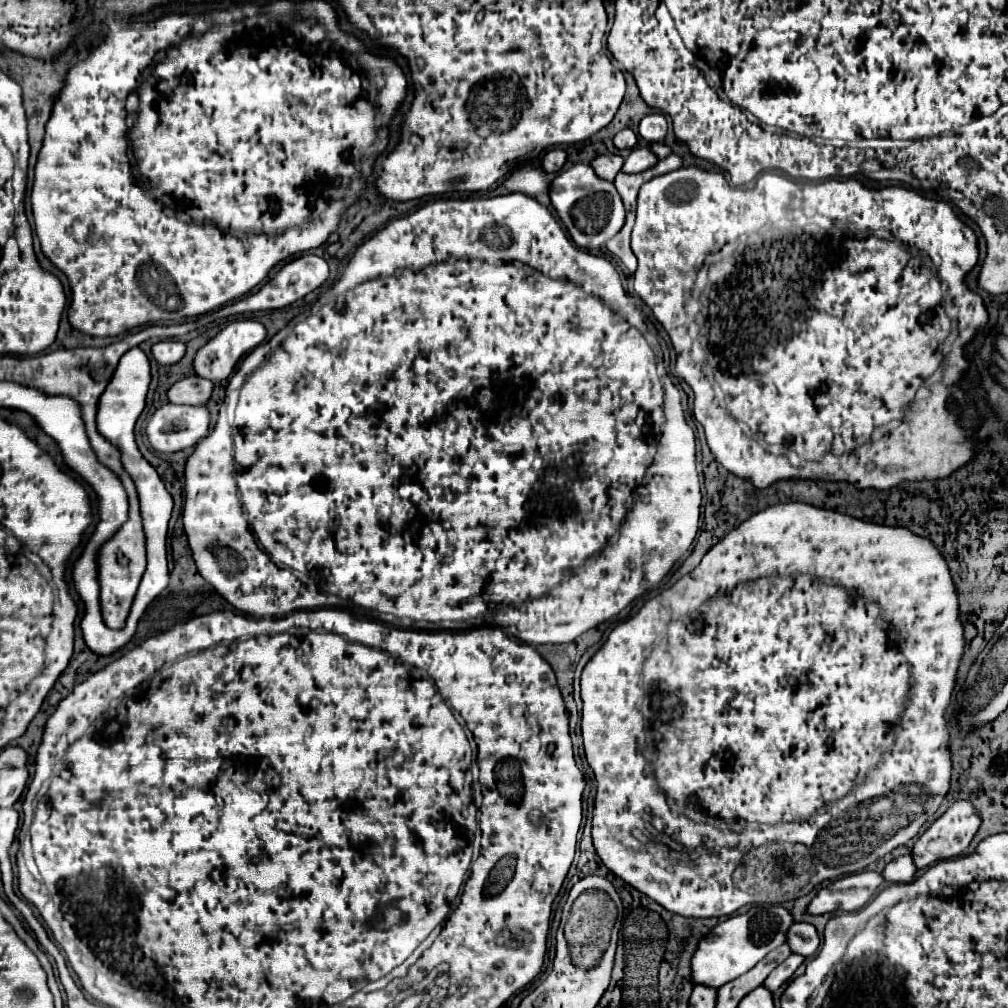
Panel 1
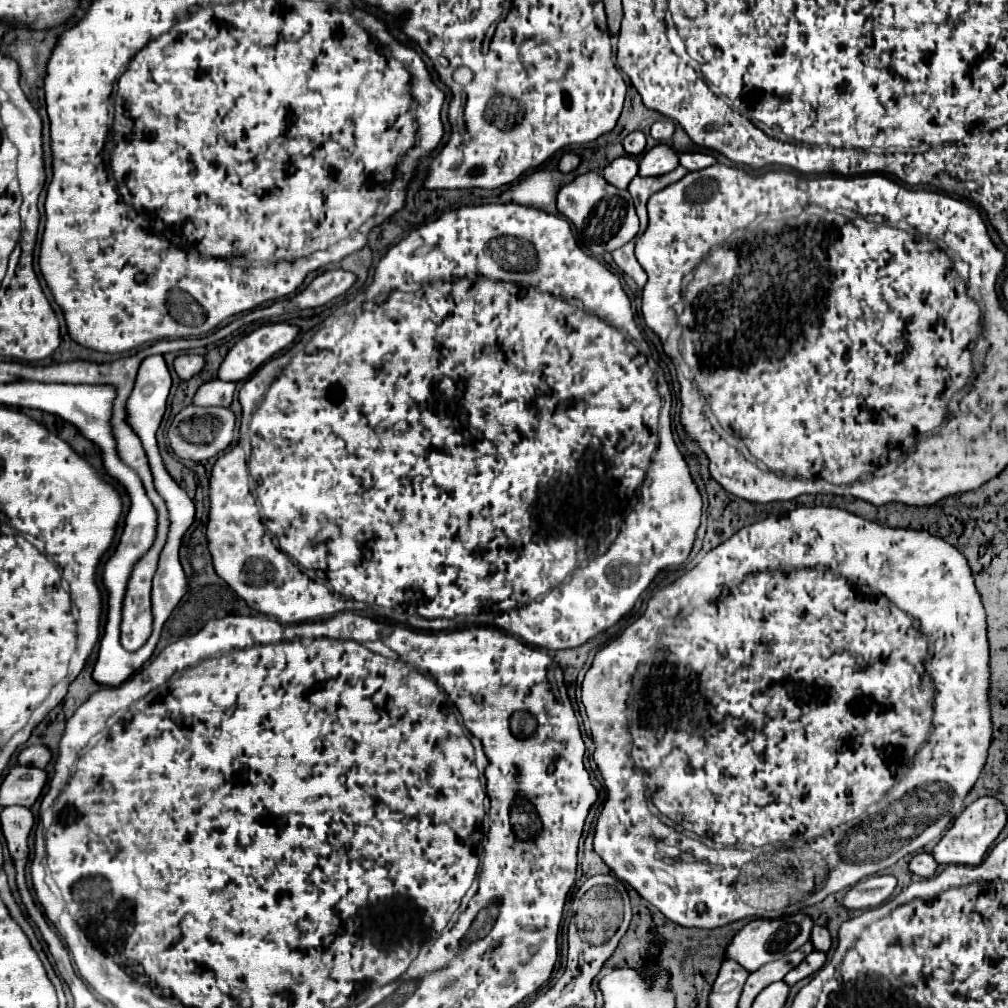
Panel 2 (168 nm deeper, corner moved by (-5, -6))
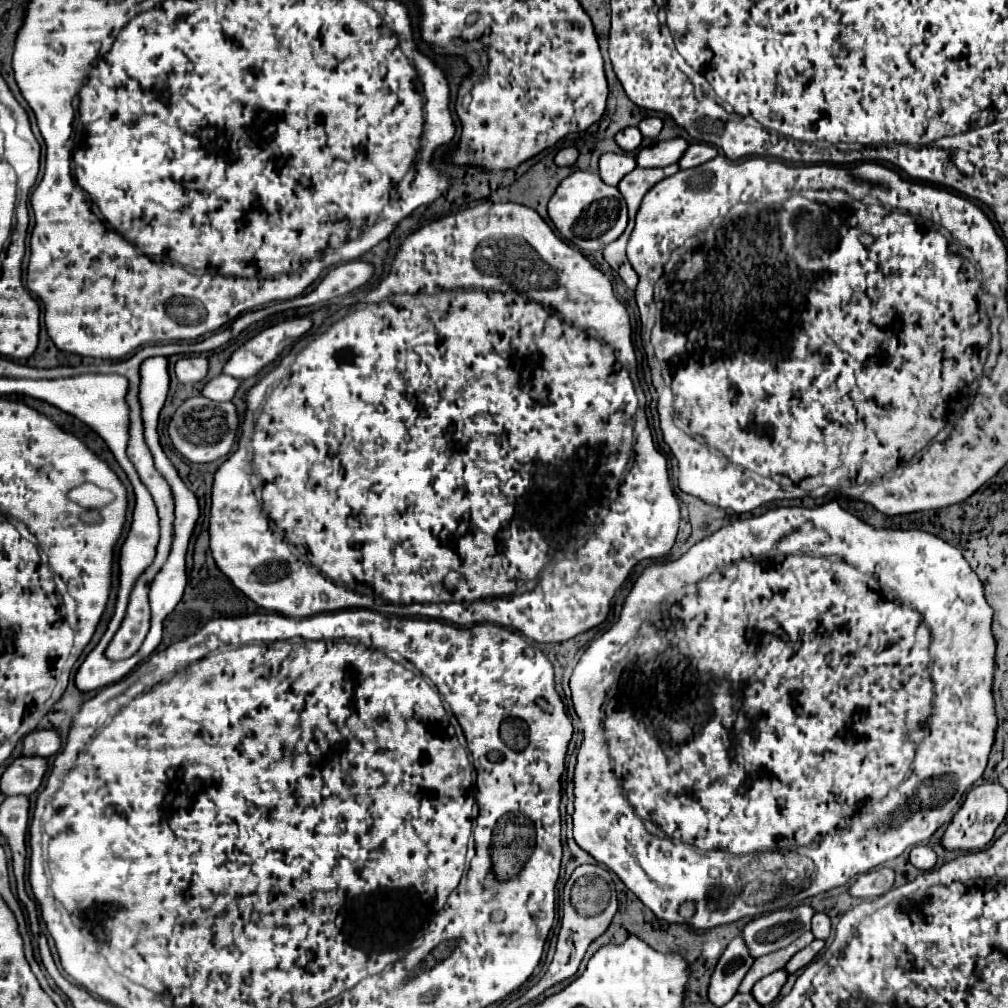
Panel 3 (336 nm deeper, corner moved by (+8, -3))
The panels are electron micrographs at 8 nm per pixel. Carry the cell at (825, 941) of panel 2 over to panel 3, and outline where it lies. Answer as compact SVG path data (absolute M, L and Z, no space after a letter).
M815 913L811 919L811 933L815 935L815 939L827 939L831 931L831 921L825 913Z

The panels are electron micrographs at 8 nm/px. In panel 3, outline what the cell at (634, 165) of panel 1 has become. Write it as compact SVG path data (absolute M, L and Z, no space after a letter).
M669 139L655 143L651 147L643 147L637 153L637 167L665 167L677 163L685 149L687 149L685 139Z

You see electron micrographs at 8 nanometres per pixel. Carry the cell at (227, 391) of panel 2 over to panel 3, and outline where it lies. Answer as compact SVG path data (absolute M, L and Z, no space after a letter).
M217 375L215 379L211 379L211 381L205 383L201 395L207 397L207 399L211 399L211 401L217 401L217 403L231 401L233 395L235 395L235 391L237 391L237 387L239 387L239 381L235 377Z

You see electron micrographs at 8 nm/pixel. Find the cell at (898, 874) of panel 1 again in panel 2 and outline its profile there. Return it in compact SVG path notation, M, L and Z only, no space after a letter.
M920 852L910 860L910 872L920 878L930 878L936 870L938 870L938 862L928 852Z

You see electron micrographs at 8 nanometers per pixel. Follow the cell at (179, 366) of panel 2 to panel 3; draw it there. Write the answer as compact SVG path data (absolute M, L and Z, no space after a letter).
M183 357L175 363L175 375L181 383L197 383L207 375L207 357Z

